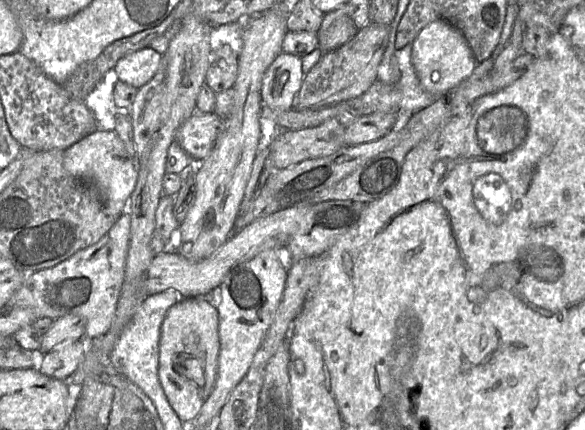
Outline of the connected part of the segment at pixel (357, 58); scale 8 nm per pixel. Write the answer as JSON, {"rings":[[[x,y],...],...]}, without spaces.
{"rings":[[[370,22],[348,43],[334,51],[324,53],[305,75],[293,106],[298,109],[318,109],[364,94],[377,80],[378,69],[388,46],[389,32],[390,26]]]}

